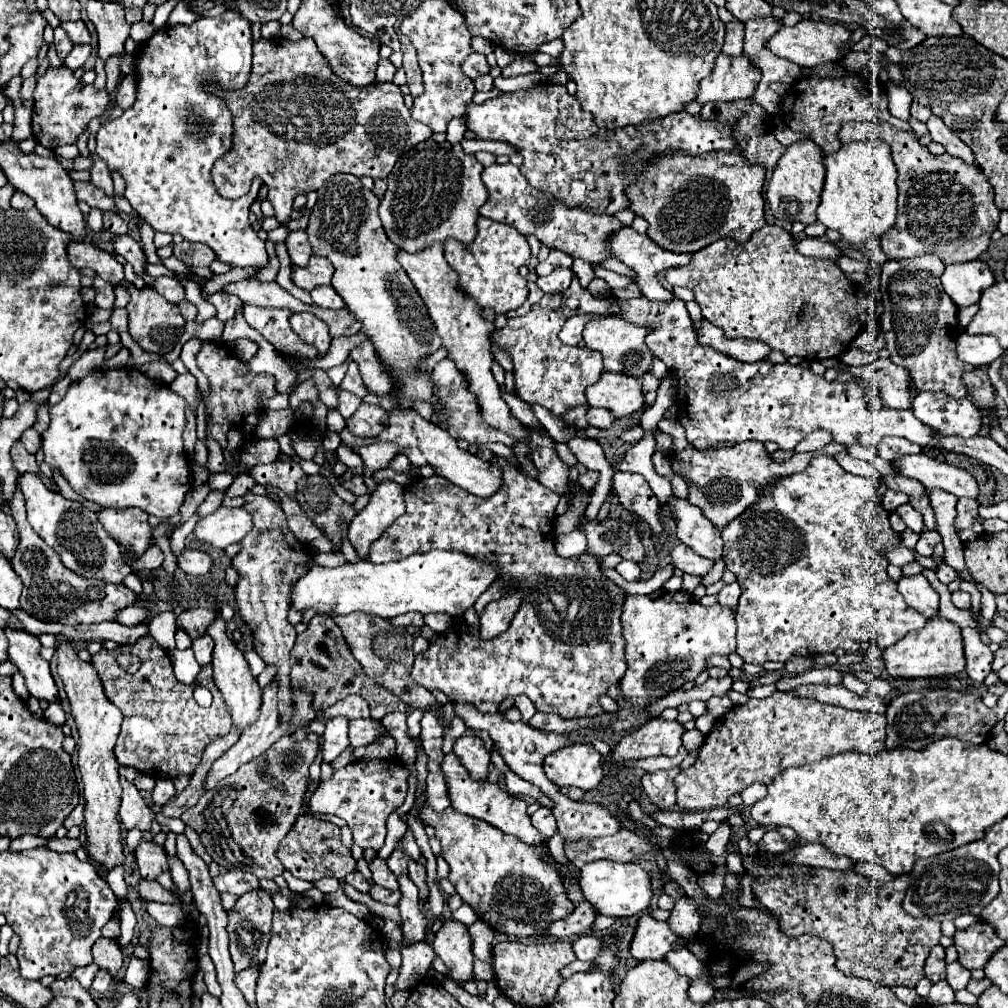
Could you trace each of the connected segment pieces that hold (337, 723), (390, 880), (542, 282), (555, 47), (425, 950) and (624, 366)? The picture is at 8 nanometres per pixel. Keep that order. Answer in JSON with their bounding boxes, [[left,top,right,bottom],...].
[[323,717,349,761],[369,859,399,891],[537,267,573,293],[537,39,563,58],[391,941,435,993],[583,317,653,377]]

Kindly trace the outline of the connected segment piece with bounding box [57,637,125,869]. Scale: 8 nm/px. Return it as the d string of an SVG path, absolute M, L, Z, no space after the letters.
M57 637L57 639L59 639L59 645L57 645L59 677L63 679L63 685L71 703L71 715L79 729L79 771L85 787L83 795L85 795L87 853L107 869L113 869L115 865L121 865L125 861L125 855L121 849L121 827L117 821L117 811L121 801L119 763L113 755L113 747L119 735L123 715L105 697L103 685L93 665L81 661L63 637Z

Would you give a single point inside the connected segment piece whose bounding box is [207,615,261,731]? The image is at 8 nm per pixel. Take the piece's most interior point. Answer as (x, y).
(239, 688)

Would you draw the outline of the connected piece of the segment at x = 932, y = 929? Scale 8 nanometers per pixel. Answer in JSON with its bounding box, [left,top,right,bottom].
[743,859,941,987]

